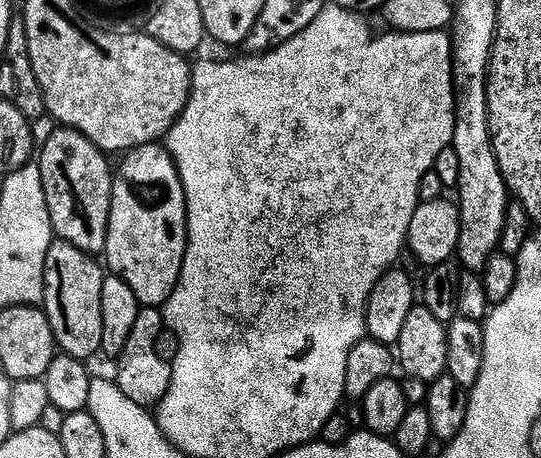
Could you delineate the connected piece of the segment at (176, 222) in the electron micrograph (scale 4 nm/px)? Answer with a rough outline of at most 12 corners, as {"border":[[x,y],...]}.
{"border":[[122,157],[103,249],[142,306],[181,281],[188,204],[177,164]]}

